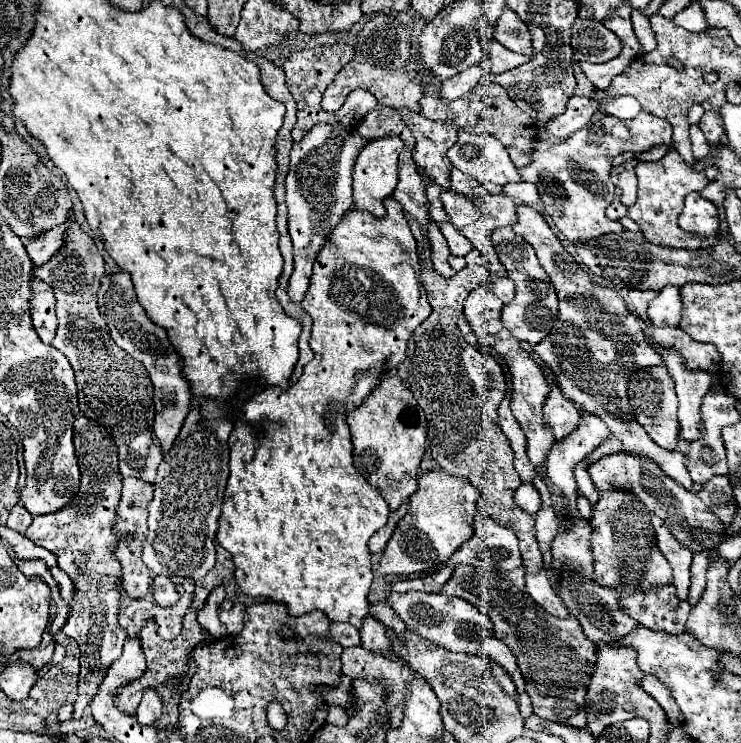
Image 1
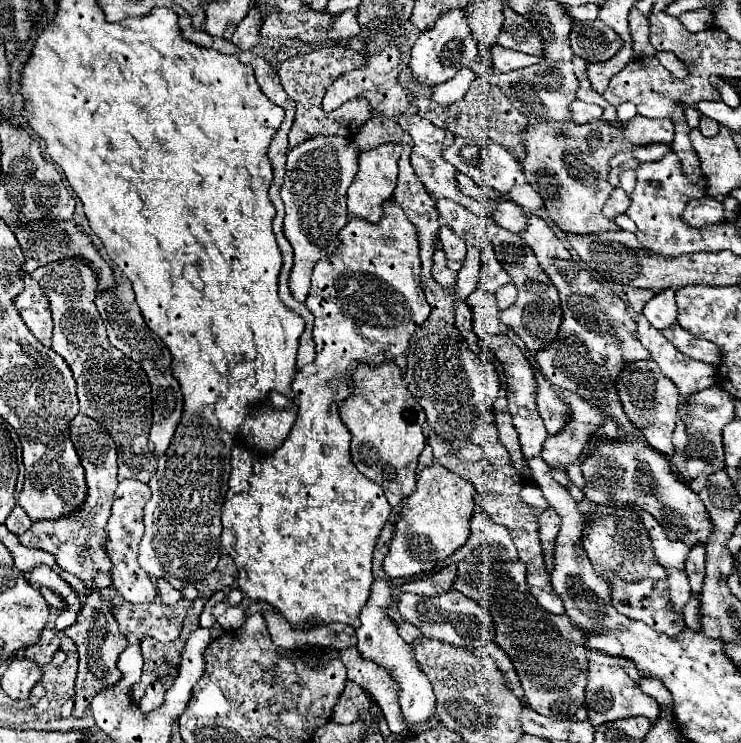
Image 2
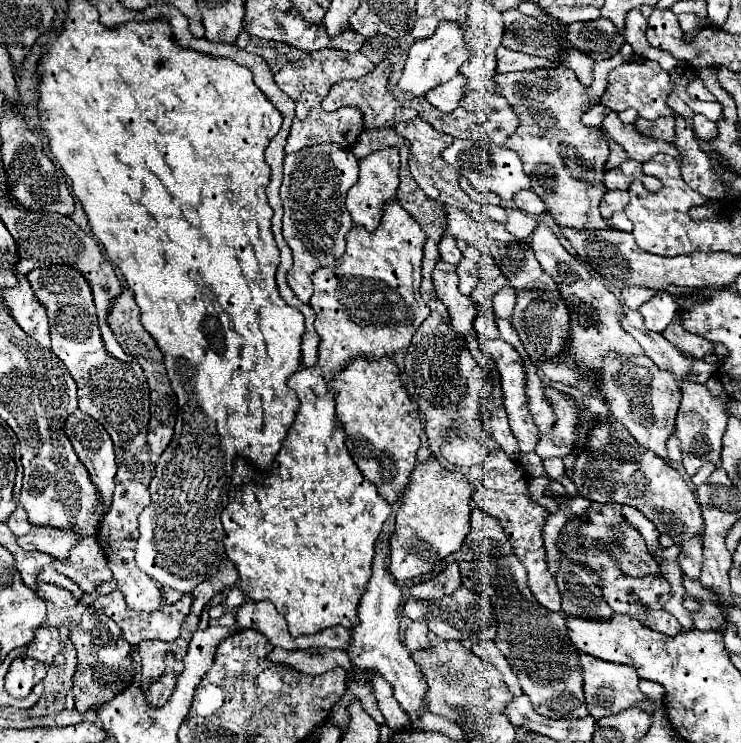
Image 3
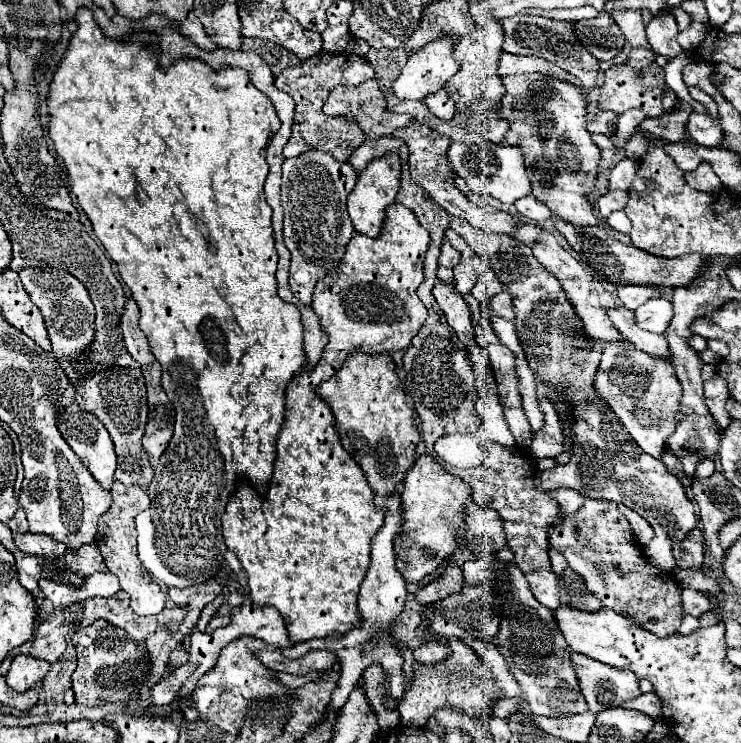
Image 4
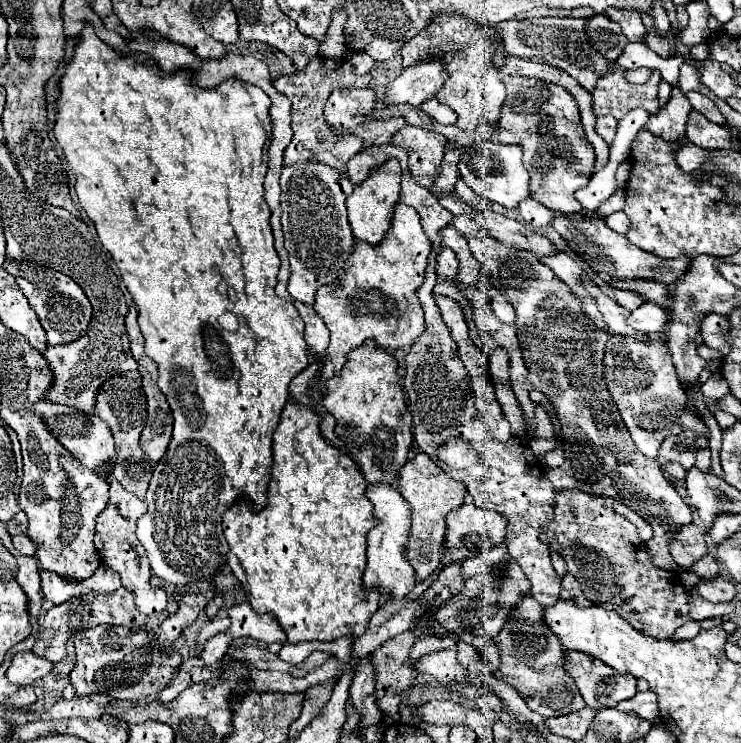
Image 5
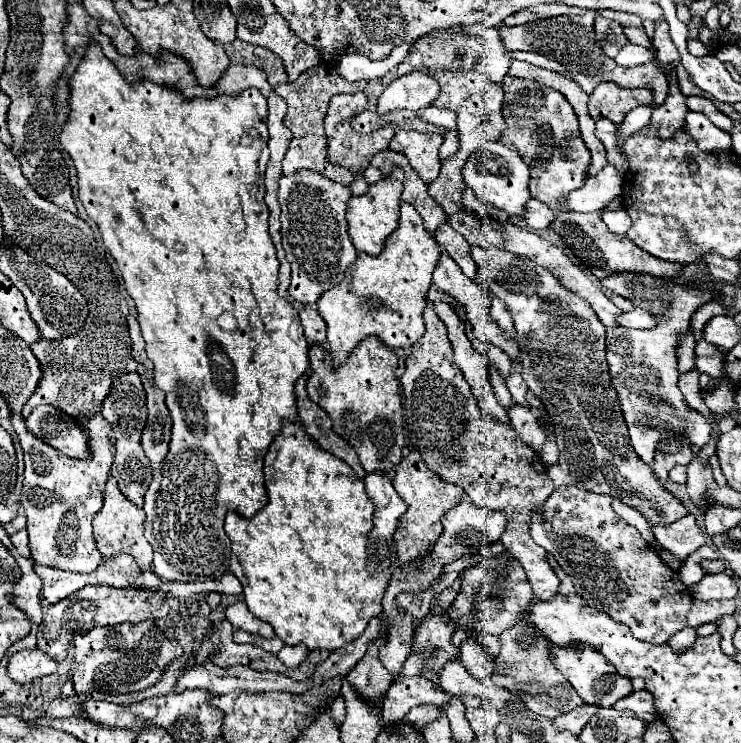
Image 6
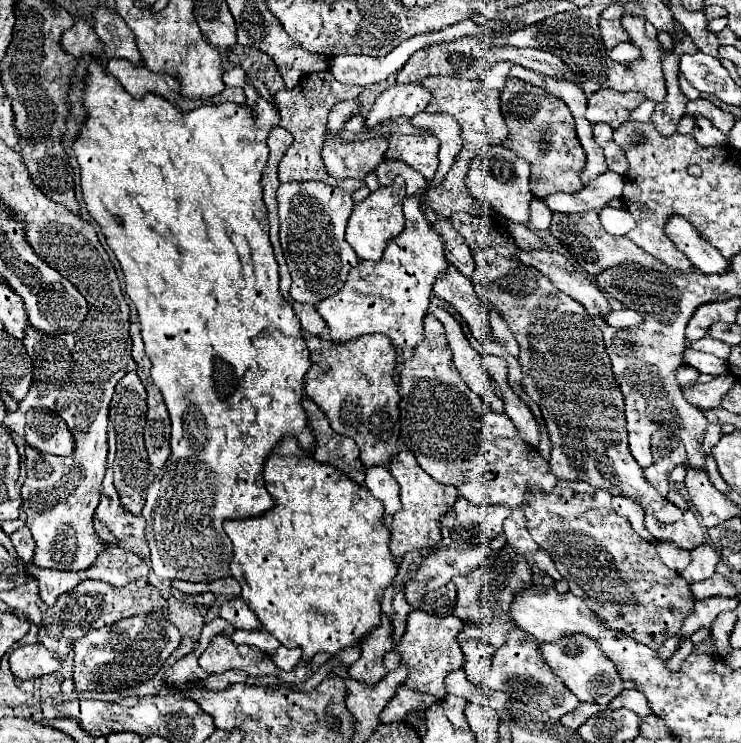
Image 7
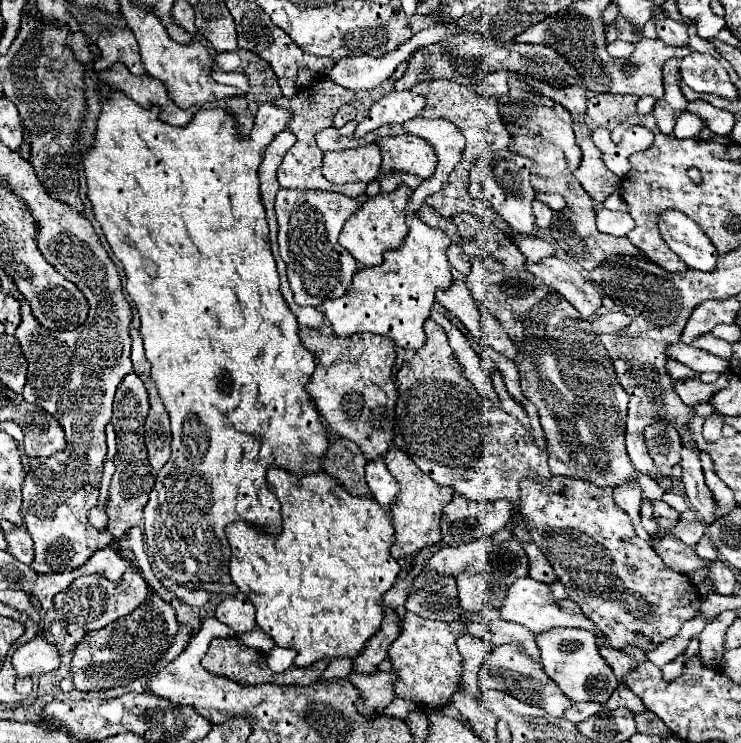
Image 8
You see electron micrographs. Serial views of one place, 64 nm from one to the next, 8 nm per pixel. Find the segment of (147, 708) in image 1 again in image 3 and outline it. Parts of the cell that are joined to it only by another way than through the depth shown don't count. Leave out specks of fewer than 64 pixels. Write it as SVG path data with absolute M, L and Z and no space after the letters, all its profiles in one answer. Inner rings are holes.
M168 672L168 674L164 674L158 682L154 682L148 688L146 698L148 698L150 706L156 706L158 708L158 706L164 706L168 702L168 698L172 696L172 692L176 688L176 678L178 678L176 672Z

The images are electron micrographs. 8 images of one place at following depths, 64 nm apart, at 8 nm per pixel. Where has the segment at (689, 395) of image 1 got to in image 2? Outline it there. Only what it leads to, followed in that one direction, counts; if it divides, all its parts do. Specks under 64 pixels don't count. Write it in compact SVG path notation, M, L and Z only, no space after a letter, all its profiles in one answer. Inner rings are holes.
M642 314L636 316L636 336L650 352L652 360L660 366L662 374L666 374L676 384L682 398L688 398L688 394L694 394L696 390L704 390L714 384L716 380L714 366L684 356L680 350L668 344L662 332L648 326ZM678 422L676 424L676 430L672 434L672 444L674 444L674 452L680 452L686 448L686 440L688 440L688 434L684 434L684 422Z

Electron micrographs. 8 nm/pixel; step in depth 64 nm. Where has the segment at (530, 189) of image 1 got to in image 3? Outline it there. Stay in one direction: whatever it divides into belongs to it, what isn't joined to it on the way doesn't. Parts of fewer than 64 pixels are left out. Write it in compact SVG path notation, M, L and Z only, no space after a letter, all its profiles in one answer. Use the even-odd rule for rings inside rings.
M520 192L520 194L516 194L514 204L516 204L518 210L522 210L522 212L526 212L526 214L540 216L540 214L546 212L544 202L542 202L536 194L532 194L532 192Z

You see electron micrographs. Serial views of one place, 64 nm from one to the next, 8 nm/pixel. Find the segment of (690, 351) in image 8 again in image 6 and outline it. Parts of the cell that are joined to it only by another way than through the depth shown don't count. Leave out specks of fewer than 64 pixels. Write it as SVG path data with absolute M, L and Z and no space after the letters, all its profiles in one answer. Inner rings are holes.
M696 356L694 364L698 368L698 372L704 372L712 378L720 378L724 374L724 360L716 358L716 356Z

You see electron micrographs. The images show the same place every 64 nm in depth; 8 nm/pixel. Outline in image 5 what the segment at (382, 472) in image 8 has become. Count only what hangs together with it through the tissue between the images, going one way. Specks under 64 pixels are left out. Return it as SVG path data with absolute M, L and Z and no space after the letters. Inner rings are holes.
M378 482L378 484L368 484L366 488L368 500L374 504L374 516L380 524L372 532L368 532L366 542L368 542L368 564L364 572L364 584L380 588L382 598L392 596L392 598L404 598L410 588L416 584L416 574L410 568L408 560L404 558L404 544L406 536L410 530L410 506L402 498L400 492L396 492L392 486Z

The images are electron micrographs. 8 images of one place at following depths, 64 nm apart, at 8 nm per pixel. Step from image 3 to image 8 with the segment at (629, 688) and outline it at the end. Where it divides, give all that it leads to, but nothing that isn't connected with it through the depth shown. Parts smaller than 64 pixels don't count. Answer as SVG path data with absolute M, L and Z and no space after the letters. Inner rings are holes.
M552 628L536 634L536 644L542 654L542 670L552 678L572 702L600 702L604 704L616 688L616 676L600 656L594 634L580 628Z

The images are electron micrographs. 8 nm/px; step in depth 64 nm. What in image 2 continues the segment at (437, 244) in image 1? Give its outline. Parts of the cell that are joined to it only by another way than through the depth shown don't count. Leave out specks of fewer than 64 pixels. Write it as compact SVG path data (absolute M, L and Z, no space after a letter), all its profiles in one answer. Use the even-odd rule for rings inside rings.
M438 248L434 254L434 268L432 268L432 278L446 290L454 290L456 288L456 272L446 268L446 258L444 252Z

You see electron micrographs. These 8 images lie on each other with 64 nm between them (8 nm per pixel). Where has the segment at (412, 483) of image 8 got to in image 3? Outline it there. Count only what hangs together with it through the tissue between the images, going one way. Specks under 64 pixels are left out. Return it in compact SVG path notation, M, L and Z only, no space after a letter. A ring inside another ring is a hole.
M436 458L418 462L410 484L400 498L396 528L390 538L390 572L400 582L410 582L438 566L446 556L460 550L470 530L472 486L460 472L448 472Z

